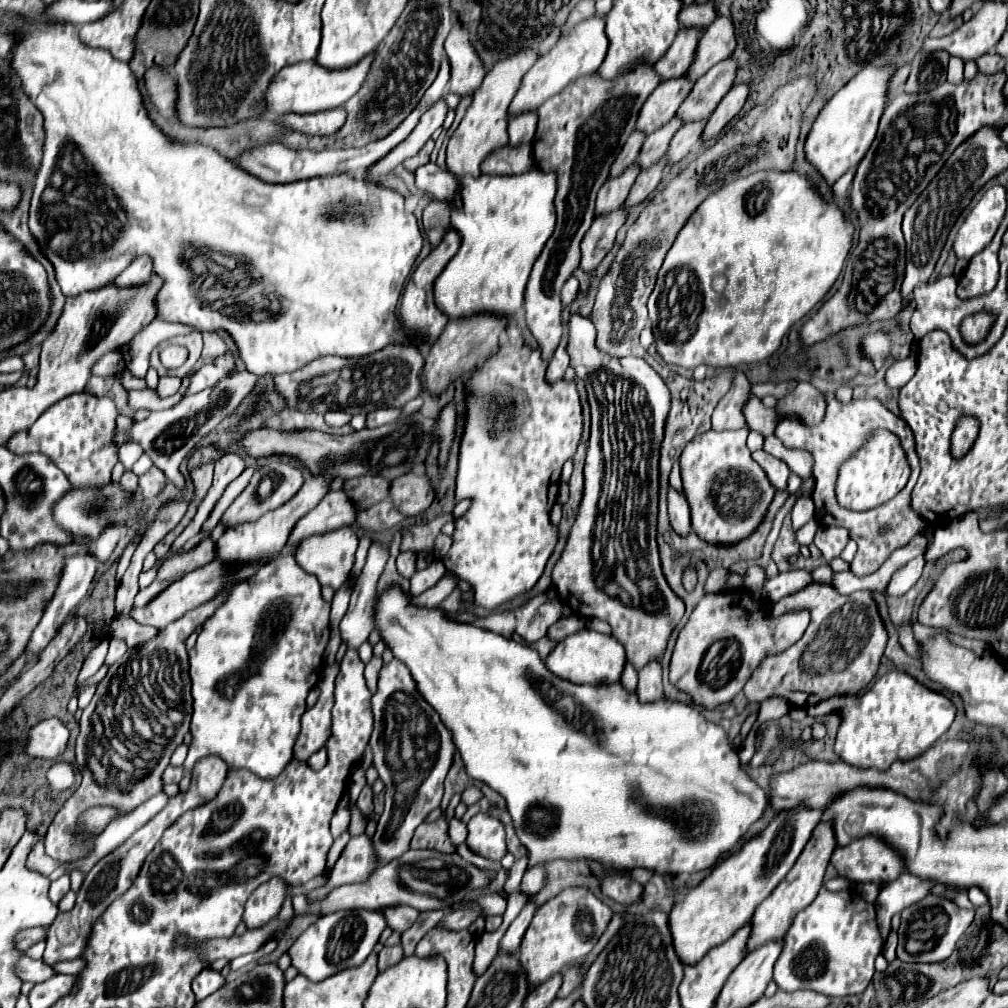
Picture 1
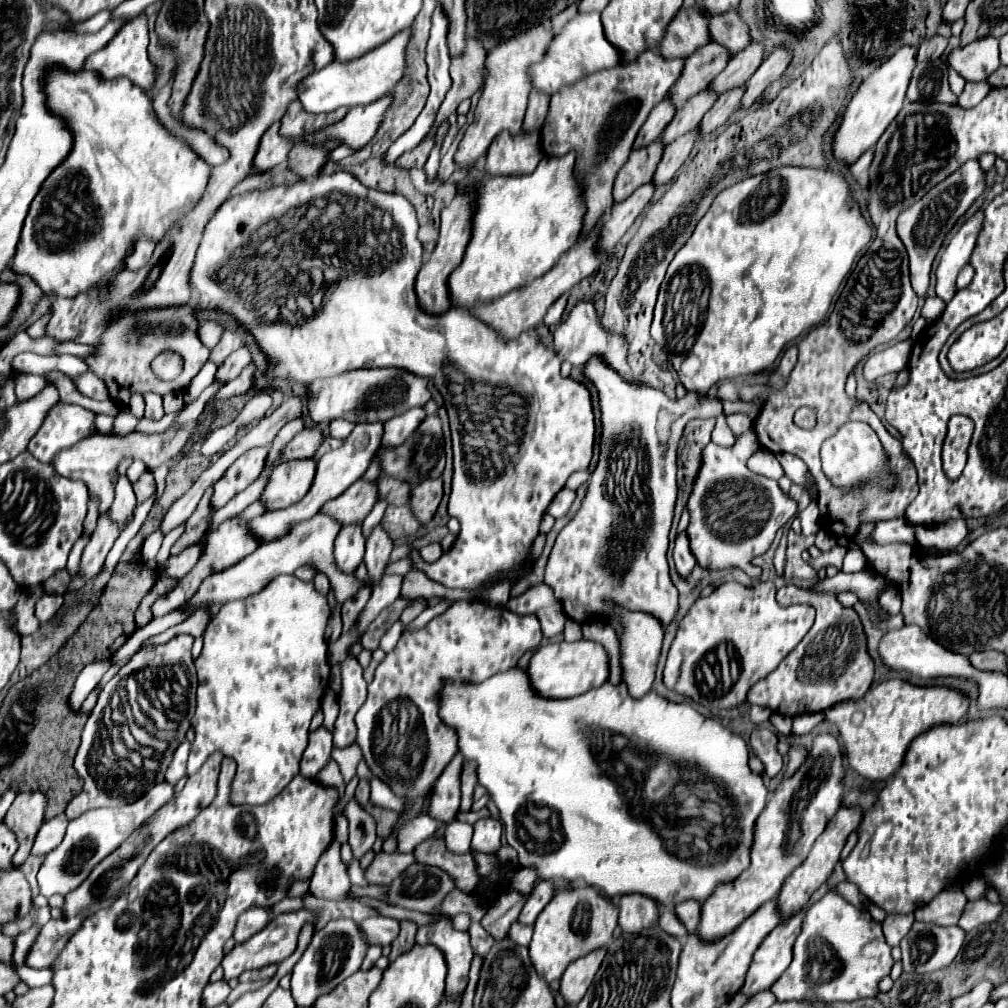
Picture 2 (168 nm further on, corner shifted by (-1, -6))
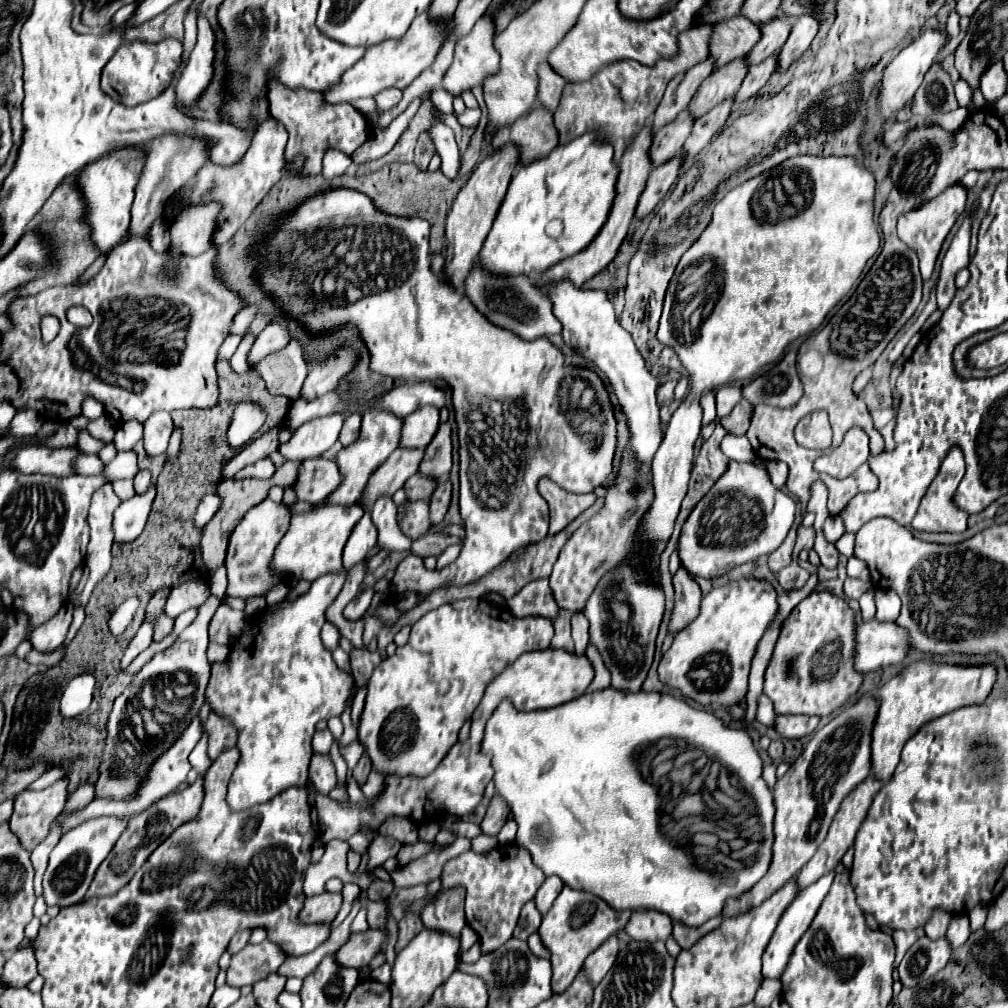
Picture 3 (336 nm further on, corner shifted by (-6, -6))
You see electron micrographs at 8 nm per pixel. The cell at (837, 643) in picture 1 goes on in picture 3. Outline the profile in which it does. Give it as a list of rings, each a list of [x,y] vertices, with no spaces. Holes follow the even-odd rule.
[[[812,591],[792,609],[764,673],[764,695],[772,699],[778,715],[826,717],[858,693],[864,683],[864,673],[856,673],[854,669],[854,633],[854,611],[832,591]],[[792,657],[796,657],[796,669],[788,673],[788,661]]]

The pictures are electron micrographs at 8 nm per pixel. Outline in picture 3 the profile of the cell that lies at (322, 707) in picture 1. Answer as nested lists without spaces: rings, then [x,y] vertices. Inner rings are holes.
[[[322,753],[312,755],[310,779],[320,793],[330,793],[330,789],[336,785],[336,771],[334,771],[334,763],[328,755],[322,755]]]

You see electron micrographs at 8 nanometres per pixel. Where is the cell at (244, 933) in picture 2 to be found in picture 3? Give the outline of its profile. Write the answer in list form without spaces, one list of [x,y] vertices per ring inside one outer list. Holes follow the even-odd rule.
[[[242,929],[240,933],[236,933],[236,935],[232,937],[230,945],[228,945],[228,951],[230,951],[230,953],[238,953],[238,951],[248,943],[250,935],[252,935],[252,929]]]

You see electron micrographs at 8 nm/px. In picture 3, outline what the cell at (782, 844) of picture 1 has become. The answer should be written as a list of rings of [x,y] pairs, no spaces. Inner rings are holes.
[[[872,693],[858,699],[858,703],[838,713],[830,723],[816,731],[812,741],[804,747],[802,755],[790,765],[786,775],[776,781],[772,865],[768,873],[752,889],[748,889],[748,893],[730,897],[724,903],[722,917],[736,917],[750,911],[752,907],[758,907],[812,859],[818,845],[826,839],[828,827],[842,799],[870,773],[870,731],[876,719],[876,711],[878,703]]]

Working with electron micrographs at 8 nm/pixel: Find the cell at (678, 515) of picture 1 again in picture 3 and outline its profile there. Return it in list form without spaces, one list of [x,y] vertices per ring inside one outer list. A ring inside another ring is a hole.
[[[680,567],[674,575],[674,589],[676,589],[676,605],[668,629],[670,633],[682,631],[698,615],[700,599],[702,599],[700,585],[684,567]]]

